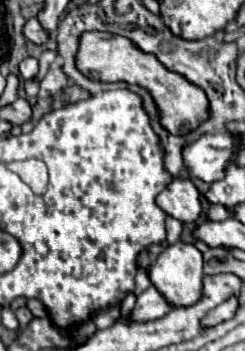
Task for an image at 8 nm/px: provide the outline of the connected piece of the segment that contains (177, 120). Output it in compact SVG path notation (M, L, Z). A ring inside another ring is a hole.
M85 32L81 36L81 44L77 52L77 68L93 80L127 82L127 84L137 84L137 86L147 88L161 110L161 124L171 134L185 136L209 118L209 98L203 92L203 88L191 84L185 76L167 70L157 60L155 54L147 54L139 50L125 36L117 36L109 32Z

